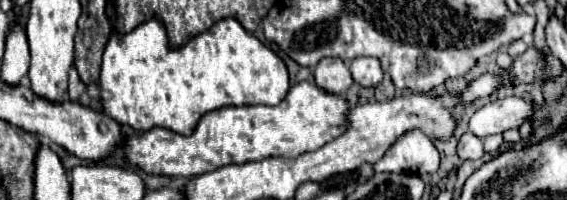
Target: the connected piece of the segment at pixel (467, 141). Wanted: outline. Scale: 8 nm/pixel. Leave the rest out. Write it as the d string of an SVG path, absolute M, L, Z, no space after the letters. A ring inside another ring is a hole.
M472 132L462 134L462 138L458 140L458 156L462 160L476 160L484 154L484 146L482 140L478 136L474 136Z

